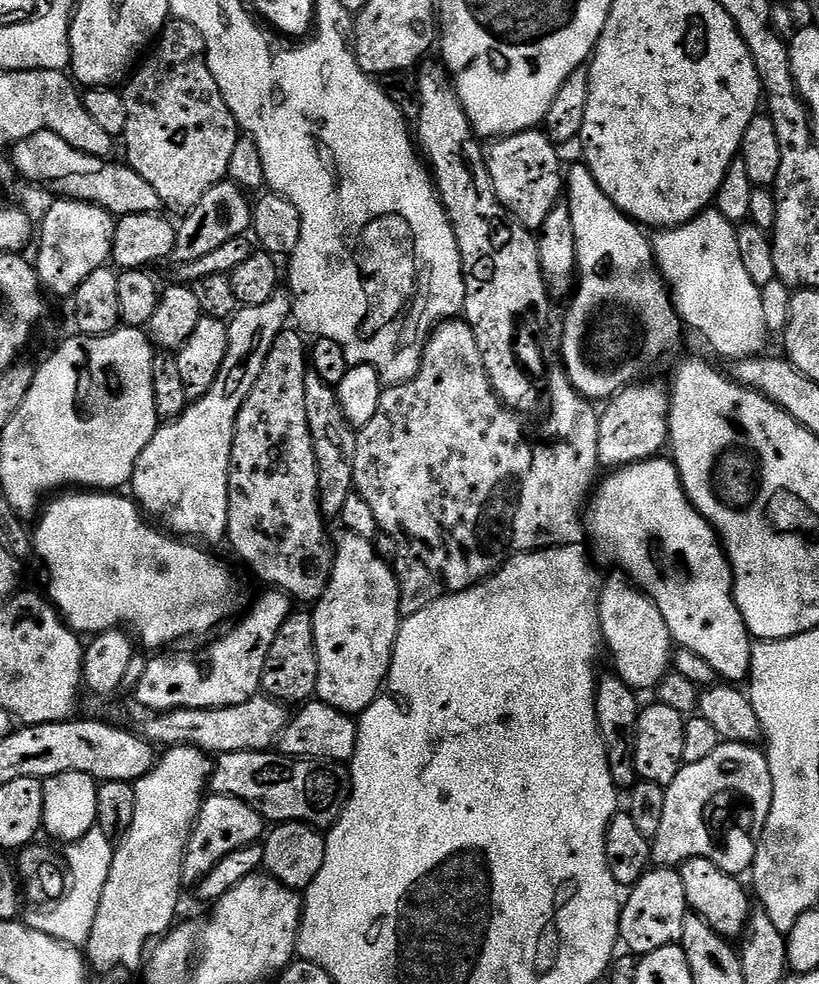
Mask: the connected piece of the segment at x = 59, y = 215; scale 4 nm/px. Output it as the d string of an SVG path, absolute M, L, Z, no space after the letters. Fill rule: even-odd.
M56 198L51 202L53 204L49 206L44 221L41 224L39 221L38 224L38 244L40 240L40 249L36 252L36 260L34 259L36 277L40 280L40 287L45 293L51 294L53 292L56 296L71 298L78 290L78 286L82 286L82 282L86 282L86 278L90 278L90 274L94 274L94 270L103 268L109 263L112 254L114 218L98 205L87 204L81 200Z

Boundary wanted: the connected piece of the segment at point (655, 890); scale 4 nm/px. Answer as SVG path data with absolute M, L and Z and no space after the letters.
M652 866L639 882L627 889L620 910L620 939L631 955L639 958L662 946L679 944L682 930L686 927L686 918L690 914L686 886L679 871L672 866Z

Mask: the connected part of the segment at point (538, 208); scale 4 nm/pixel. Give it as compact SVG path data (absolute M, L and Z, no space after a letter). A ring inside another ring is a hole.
M543 130L515 132L489 144L492 145L487 145L486 159L496 197L523 228L538 230L546 222L546 214L562 200L562 168L560 172L557 145Z

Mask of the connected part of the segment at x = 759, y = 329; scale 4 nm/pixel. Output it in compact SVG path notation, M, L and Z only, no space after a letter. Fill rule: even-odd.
M705 210L698 213L690 222L679 224L676 228L666 228L657 231L651 237L652 252L656 256L656 267L660 269L664 276L664 282L668 286L668 291L672 293L672 304L676 308L681 321L685 325L688 324L717 352L720 356L732 356L731 358L739 358L741 356L758 356L765 351L764 343L768 340L768 316L764 313L764 300L762 297L762 289L755 284L750 278L750 274L746 270L746 265L742 262L742 253L738 251L738 238L736 237L737 225L729 222L726 218L722 218L722 214L715 210Z

